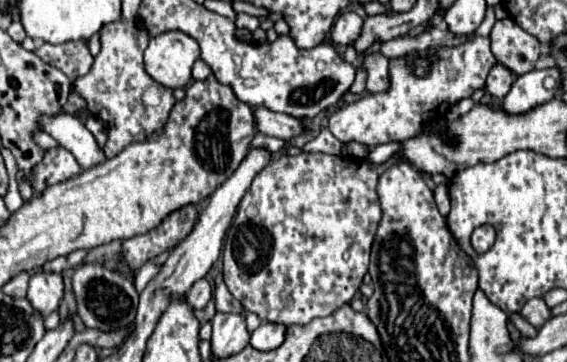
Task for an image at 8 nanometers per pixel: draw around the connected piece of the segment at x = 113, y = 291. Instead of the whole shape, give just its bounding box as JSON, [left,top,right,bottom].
[72,263,138,331]

